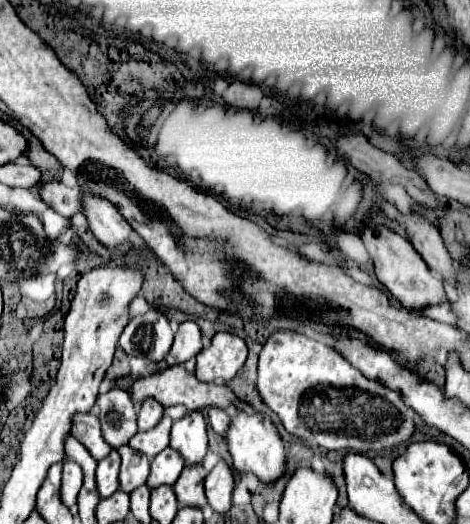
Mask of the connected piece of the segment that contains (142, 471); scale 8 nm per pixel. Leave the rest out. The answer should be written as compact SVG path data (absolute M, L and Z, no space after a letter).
M118 447L118 453L122 457L122 467L120 467L120 489L130 493L136 487L144 485L148 479L150 471L150 461L146 455L126 447Z

